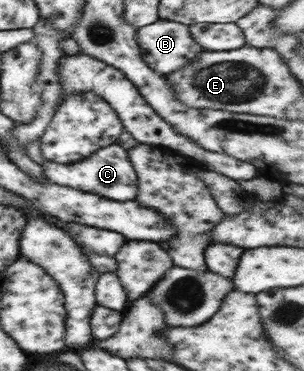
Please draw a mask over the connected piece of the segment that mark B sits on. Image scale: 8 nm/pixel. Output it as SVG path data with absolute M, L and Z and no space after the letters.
M164 19L139 27L136 40L145 63L163 76L182 69L204 51L191 39L184 23Z

